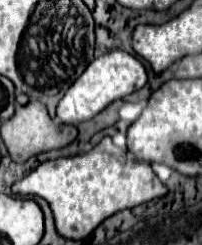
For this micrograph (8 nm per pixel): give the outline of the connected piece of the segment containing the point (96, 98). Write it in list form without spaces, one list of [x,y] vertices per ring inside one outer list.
[[[123,50],[105,52],[103,56],[95,58],[85,68],[85,72],[71,84],[71,88],[59,100],[56,108],[56,120],[59,124],[77,124],[77,122],[91,120],[105,106],[109,106],[115,100],[121,100],[121,98],[129,96],[131,92],[143,88],[145,84],[147,84],[147,72],[135,56],[131,56]]]

